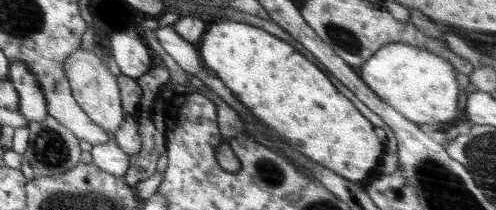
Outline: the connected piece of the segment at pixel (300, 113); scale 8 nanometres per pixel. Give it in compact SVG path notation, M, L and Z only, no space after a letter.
M229 19L212 22L207 34L200 44L203 61L208 68L213 69L228 87L234 89L240 103L260 121L264 121L270 129L274 129L292 149L300 151L308 159L326 165L326 169L350 181L362 181L370 169L378 163L382 155L382 143L374 133L374 125L360 115L360 111L336 91L332 81L308 59L304 59L292 45L286 41L246 23L236 23Z

